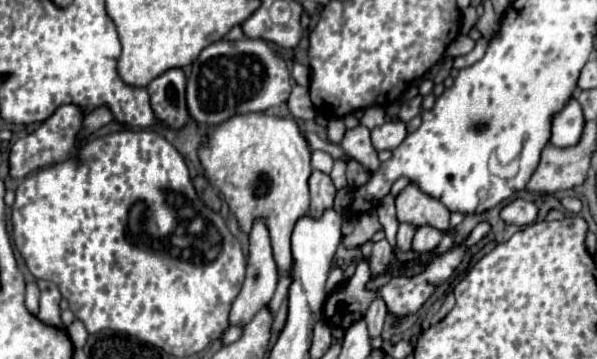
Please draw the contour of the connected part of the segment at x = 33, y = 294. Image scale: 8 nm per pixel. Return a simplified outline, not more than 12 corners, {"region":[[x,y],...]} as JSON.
{"region":[[27,283],[25,305],[37,315],[39,311],[39,287]]}

